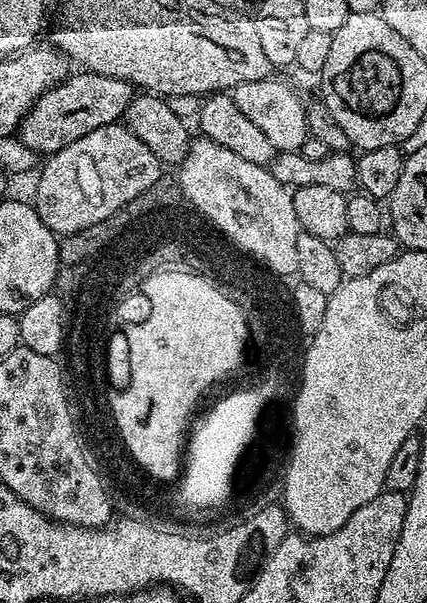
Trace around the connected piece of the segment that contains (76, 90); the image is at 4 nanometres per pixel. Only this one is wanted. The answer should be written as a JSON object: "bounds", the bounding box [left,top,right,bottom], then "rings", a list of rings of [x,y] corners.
{"bounds":[16,70,136,157],"rings":[[[87,70],[78,73],[79,76],[67,75],[55,88],[47,90],[18,125],[16,136],[28,150],[43,157],[51,156],[53,152],[64,150],[64,146],[72,146],[76,138],[84,138],[84,134],[92,134],[92,130],[100,130],[100,126],[117,124],[123,119],[136,95],[134,85]]]}

